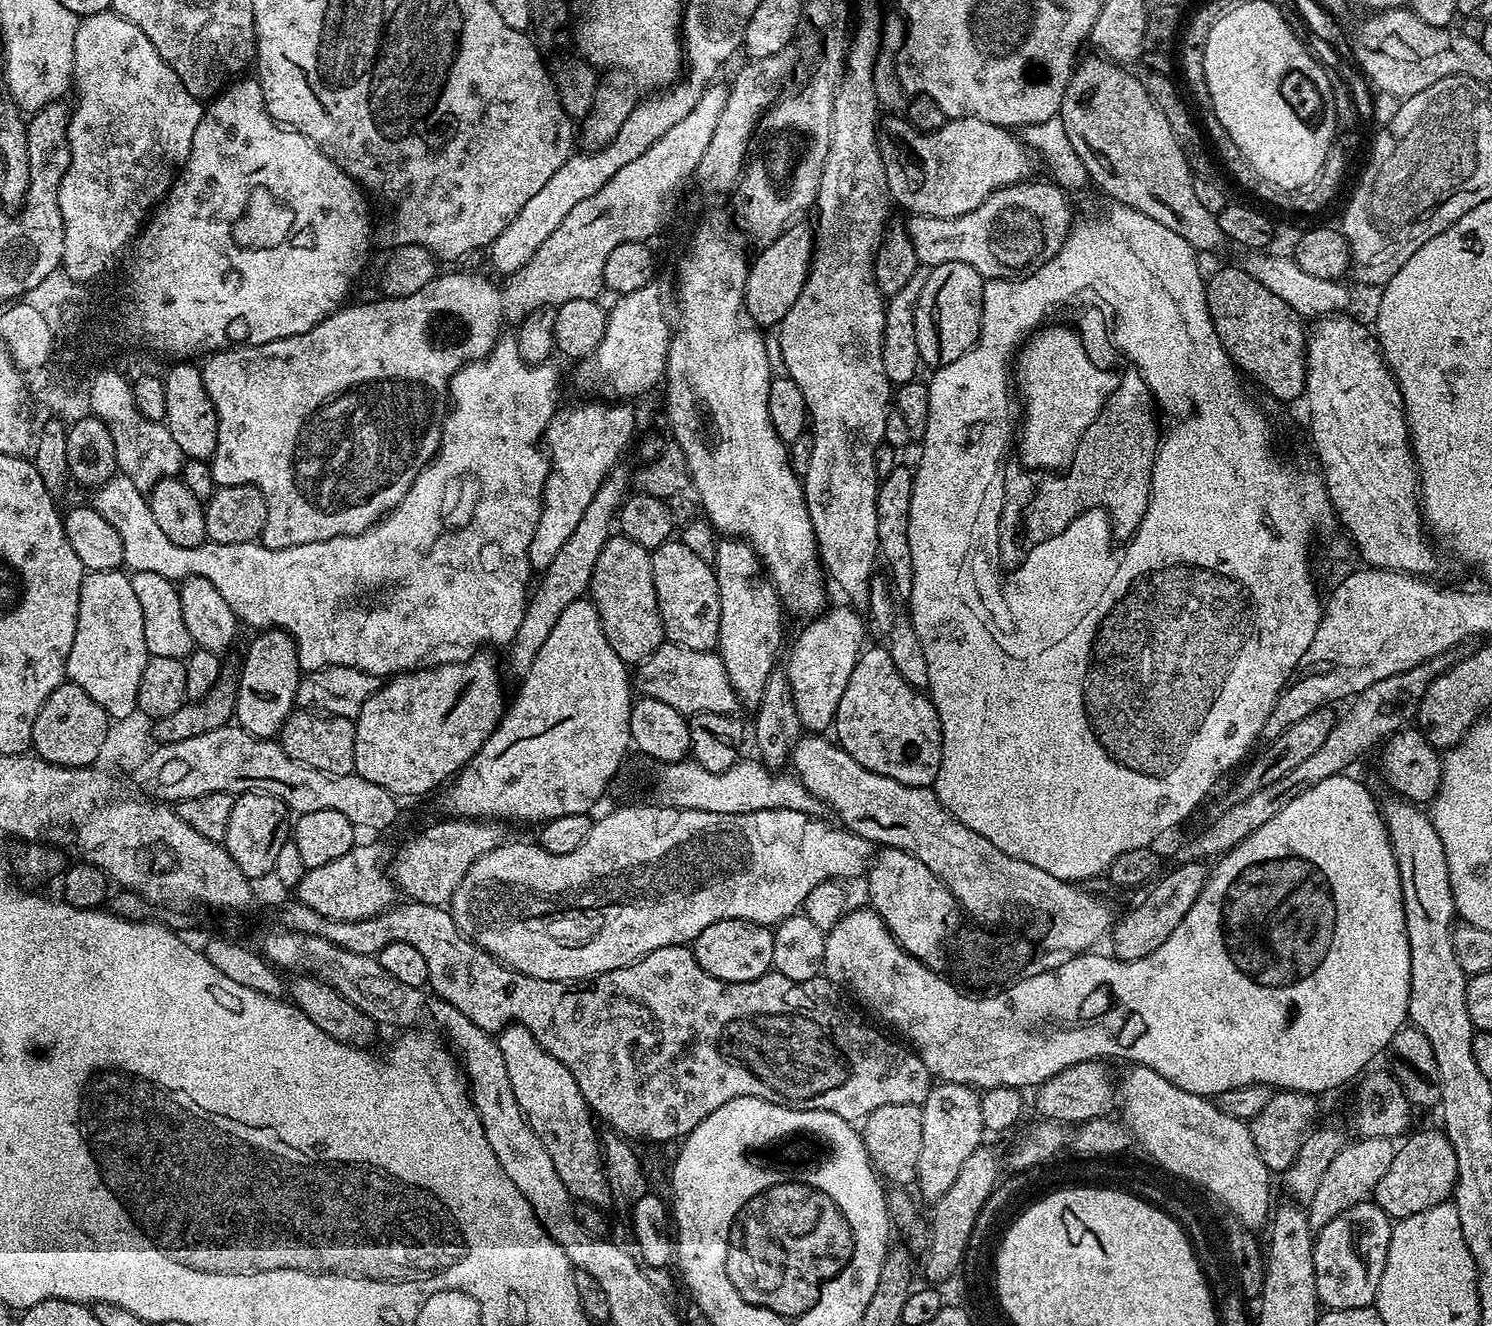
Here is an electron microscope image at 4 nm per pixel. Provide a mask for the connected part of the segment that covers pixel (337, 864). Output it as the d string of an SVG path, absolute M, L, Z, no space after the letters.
M357 843L351 852L342 854L334 862L321 868L310 868L296 883L295 899L301 904L318 910L331 920L365 920L380 912L387 912L398 900L398 889L393 877L384 867L390 864L390 852L380 844Z

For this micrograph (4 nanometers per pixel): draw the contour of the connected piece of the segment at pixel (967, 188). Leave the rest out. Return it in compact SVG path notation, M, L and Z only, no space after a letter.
M958 118L957 120L949 119L941 128L933 132L920 132L907 119L883 121L882 131L878 136L880 145L880 157L884 163L884 173L886 174L886 182L888 183L888 194L893 201L896 200L905 208L905 213L915 214L918 216L929 216L930 218L958 218L962 214L970 214L974 210L978 210L978 206L982 206L982 202L986 202L986 198L990 198L990 194L994 194L999 188L1005 188L1011 184L1019 184L1027 181L1028 176L1032 172L1033 153L1027 144L1015 131L1003 128L997 124L990 122L982 122L982 118Z

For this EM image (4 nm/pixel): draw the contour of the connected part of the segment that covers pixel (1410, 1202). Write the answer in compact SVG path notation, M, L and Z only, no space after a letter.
M1432 1128L1415 1132L1403 1141L1404 1145L1401 1143L1397 1147L1394 1162L1390 1162L1390 1170L1382 1174L1382 1182L1378 1182L1374 1193L1376 1204L1393 1221L1405 1220L1414 1214L1422 1214L1422 1210L1449 1203L1456 1190L1458 1160L1454 1158L1454 1146L1450 1146L1447 1136Z

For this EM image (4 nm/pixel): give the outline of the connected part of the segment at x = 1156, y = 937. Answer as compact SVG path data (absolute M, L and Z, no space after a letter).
M1199 860L1180 862L1177 865L1173 872L1165 871L1147 889L1148 897L1141 904L1134 905L1121 920L1119 917L1113 923L1110 941L1112 940L1111 955L1115 959L1144 960L1146 954L1158 950L1158 946L1162 946L1162 942L1166 942L1166 938L1170 938L1170 934L1178 930L1178 922L1182 922L1186 914L1192 911L1206 879L1206 868Z

